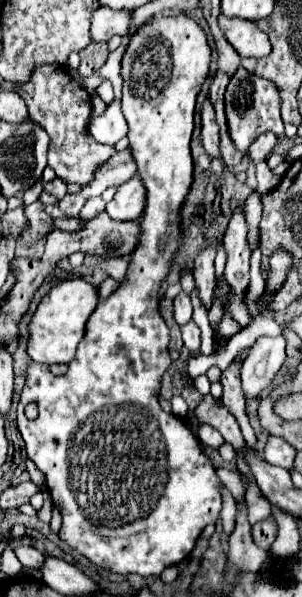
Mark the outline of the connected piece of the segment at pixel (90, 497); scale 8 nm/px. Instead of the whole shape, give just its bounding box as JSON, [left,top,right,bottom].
[17,16,221,576]

